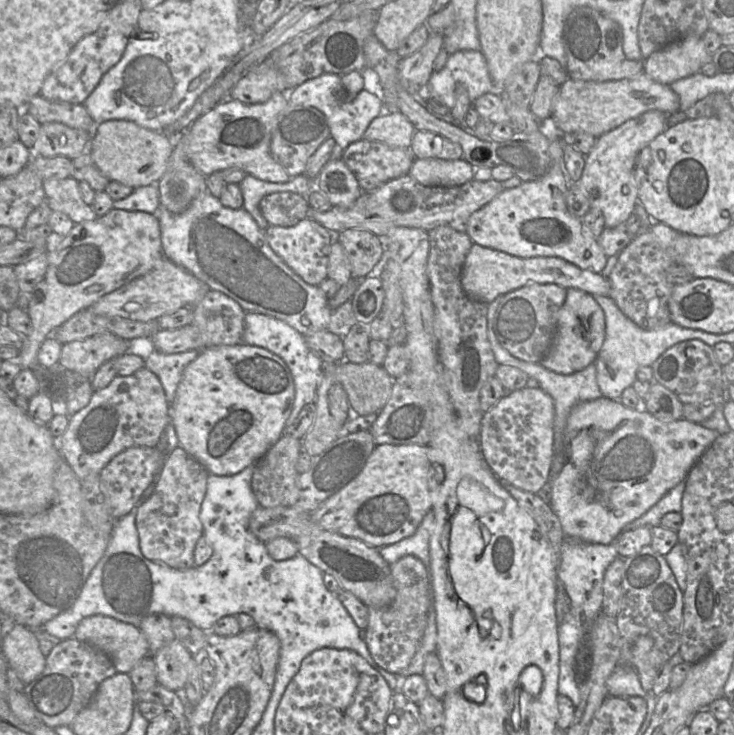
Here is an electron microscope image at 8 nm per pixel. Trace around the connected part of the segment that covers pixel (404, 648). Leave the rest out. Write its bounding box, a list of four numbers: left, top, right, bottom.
[362,555,433,673]

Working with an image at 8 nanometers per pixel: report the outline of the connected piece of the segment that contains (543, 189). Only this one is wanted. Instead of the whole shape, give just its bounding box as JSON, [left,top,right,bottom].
[466,116,608,273]

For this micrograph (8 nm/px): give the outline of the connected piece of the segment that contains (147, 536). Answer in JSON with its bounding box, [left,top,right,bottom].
[135,445,209,569]

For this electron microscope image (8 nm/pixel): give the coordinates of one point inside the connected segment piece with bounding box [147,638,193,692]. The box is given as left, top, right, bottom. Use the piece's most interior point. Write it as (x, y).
(172, 661)

